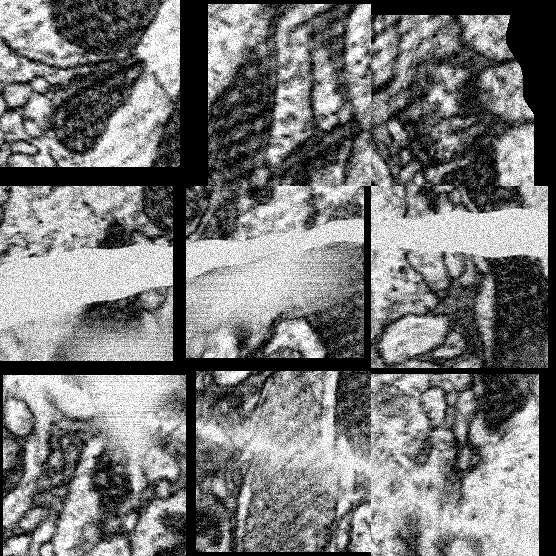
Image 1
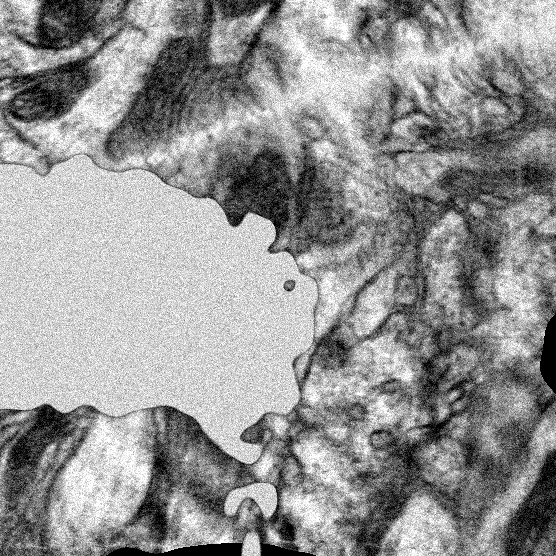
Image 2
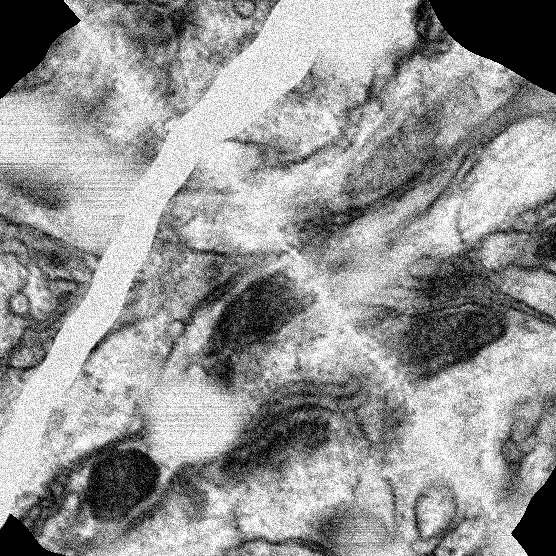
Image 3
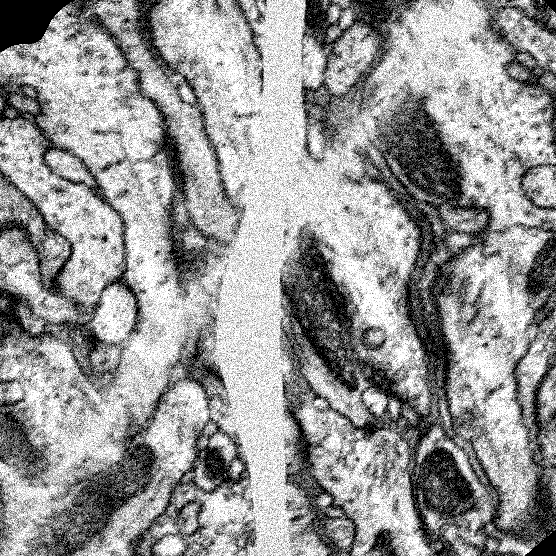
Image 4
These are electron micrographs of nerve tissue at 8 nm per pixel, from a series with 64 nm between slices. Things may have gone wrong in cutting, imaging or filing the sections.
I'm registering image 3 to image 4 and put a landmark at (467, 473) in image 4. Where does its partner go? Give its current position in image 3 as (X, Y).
(136, 512)

